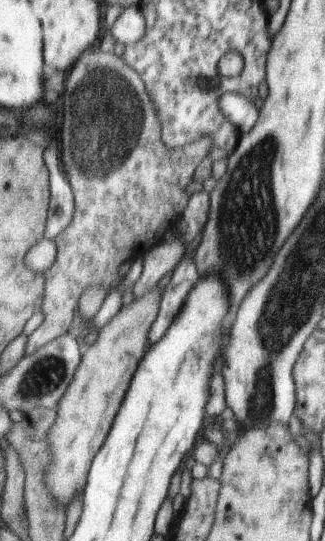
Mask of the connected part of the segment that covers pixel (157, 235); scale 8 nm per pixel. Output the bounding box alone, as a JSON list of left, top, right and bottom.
[24,48,213,357]

